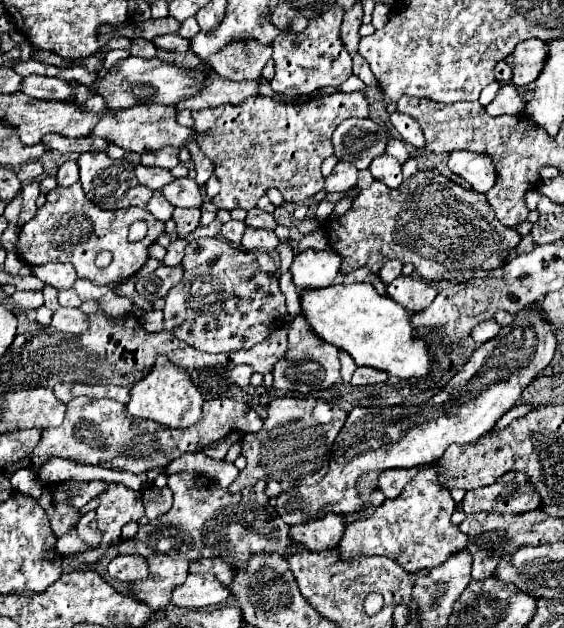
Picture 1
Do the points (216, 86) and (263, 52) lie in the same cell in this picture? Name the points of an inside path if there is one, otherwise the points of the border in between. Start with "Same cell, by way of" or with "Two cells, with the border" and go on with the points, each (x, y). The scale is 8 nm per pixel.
Two cells, with the border (210, 70), (213, 70), (215, 73), (217, 73), (217, 75), (220, 75), (225, 79), (229, 79), (229, 81), (232, 82), (259, 80)

